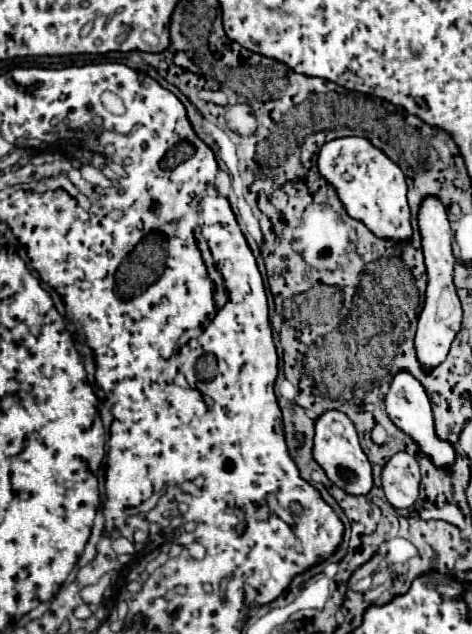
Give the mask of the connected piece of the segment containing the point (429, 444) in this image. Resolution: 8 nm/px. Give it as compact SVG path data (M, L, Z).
M400 371L392 385L390 385L390 391L386 395L386 411L390 415L390 419L394 421L394 425L398 429L402 429L408 437L412 437L412 441L418 445L418 449L430 457L430 461L450 473L452 471L452 465L456 461L456 449L450 441L442 441L438 435L436 435L436 429L434 429L434 417L432 417L432 409L430 409L430 399L424 391L424 387L406 371Z

